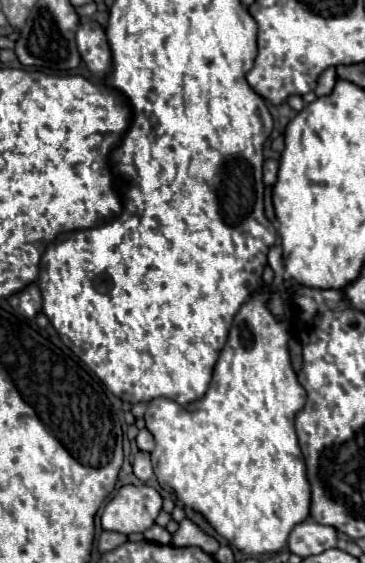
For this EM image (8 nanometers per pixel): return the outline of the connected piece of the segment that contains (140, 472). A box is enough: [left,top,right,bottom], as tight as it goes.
[133,452,153,480]

